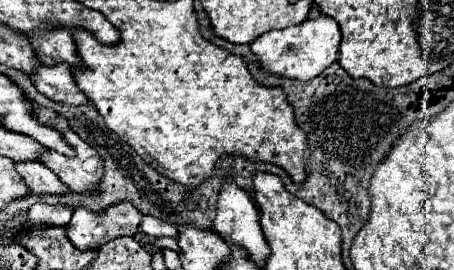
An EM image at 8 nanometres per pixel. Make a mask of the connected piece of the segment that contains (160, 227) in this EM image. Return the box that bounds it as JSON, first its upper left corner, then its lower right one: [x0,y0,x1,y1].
[141,216,179,238]

